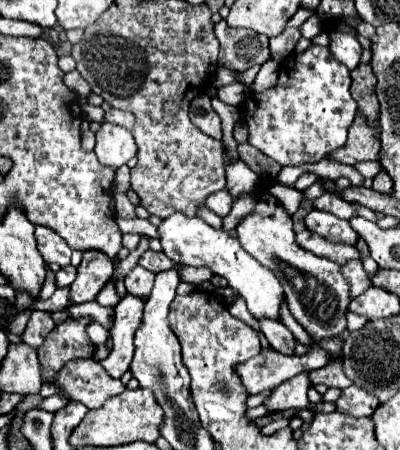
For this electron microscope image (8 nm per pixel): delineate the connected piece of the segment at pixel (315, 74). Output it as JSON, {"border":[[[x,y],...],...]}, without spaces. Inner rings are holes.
{"border":[[[312,44],[282,62],[274,88],[250,92],[242,122],[248,128],[248,142],[254,148],[282,166],[300,166],[318,162],[332,150],[344,146],[354,114],[356,100],[350,94],[348,68],[328,48]]]}

